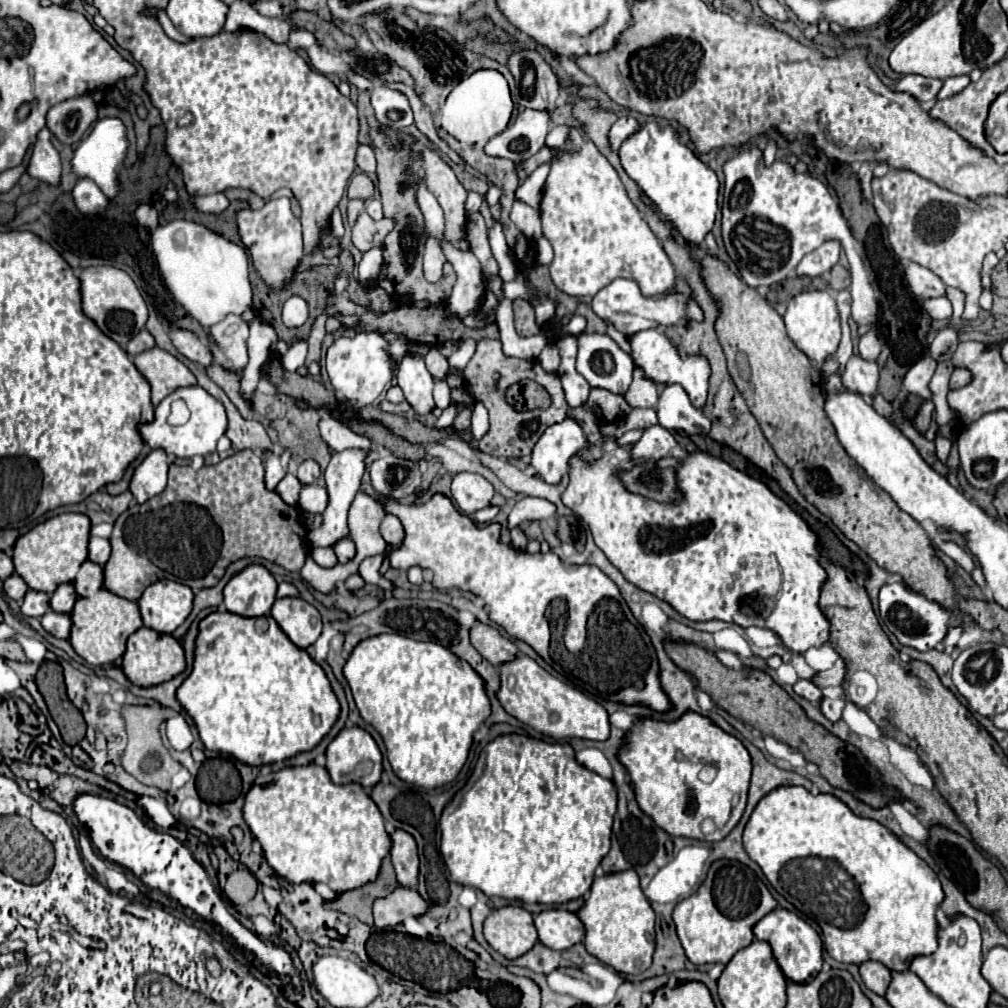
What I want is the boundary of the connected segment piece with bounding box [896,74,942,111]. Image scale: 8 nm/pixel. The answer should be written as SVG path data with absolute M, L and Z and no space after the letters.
M906 74L896 84L896 90L916 96L926 111L930 111L934 106L934 98L936 98L940 88L942 88L942 82L938 78L926 78L920 74Z

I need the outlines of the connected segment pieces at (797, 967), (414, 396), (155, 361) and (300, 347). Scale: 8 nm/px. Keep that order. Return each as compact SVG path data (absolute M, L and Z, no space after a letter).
M784 908L772 910L754 926L754 934L758 940L764 940L772 946L774 958L778 960L778 964L788 980L802 984L820 974L822 962L824 962L822 960L822 936L802 918L798 918L794 912L788 912Z
M410 354L404 356L398 370L398 386L402 388L406 402L416 414L428 414L434 410L434 378L426 370L422 358L412 358Z
M160 348L144 350L132 358L138 372L150 382L152 386L152 404L158 406L170 392L182 386L194 386L194 374L170 352Z
M296 342L290 346L288 354L282 360L282 368L288 372L296 372L300 366L304 366L306 360L306 352L308 352L308 342Z

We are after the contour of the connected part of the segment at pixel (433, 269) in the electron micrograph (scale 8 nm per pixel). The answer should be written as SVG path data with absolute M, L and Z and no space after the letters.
M428 236L426 252L424 252L424 276L428 282L438 282L442 276L442 266L446 262L446 256L440 248L440 242L432 236Z

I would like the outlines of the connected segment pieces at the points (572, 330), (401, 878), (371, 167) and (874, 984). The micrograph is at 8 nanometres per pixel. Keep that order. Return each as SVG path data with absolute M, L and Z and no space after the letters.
M575 315L570 322L563 327L563 331L567 336L578 336L586 328L587 321L583 316Z
M396 830L392 834L392 864L398 876L398 882L406 888L416 888L418 886L418 850L416 850L416 842L414 838L404 832L404 830Z
M358 146L356 166L366 174L376 172L376 158L374 158L374 150L370 150L370 146Z
M864 962L860 966L860 976L868 990L872 990L878 996L884 996L888 990L892 972L886 970L886 966L882 966L880 962Z

